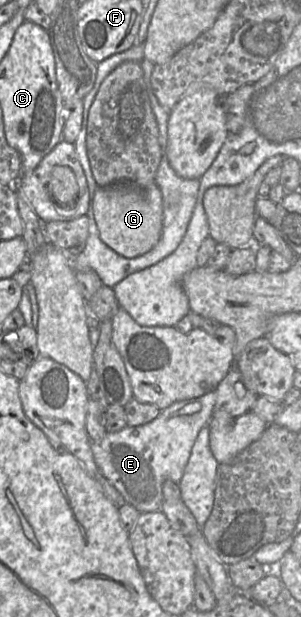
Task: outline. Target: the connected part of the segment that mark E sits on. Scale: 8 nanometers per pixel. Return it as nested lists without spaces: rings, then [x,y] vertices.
[[[214,390],[198,398],[175,402],[160,410],[159,415],[147,424],[126,426],[117,432],[107,432],[100,441],[91,443],[94,461],[99,471],[122,495],[126,504],[132,505],[140,513],[161,509],[163,483],[166,480],[176,484],[180,482],[198,433],[209,423],[214,413],[216,398],[217,394]]]

